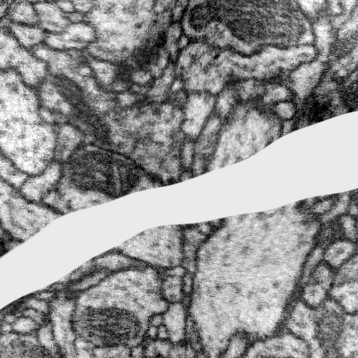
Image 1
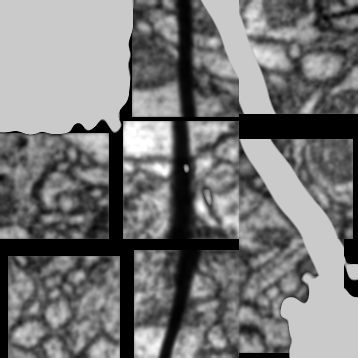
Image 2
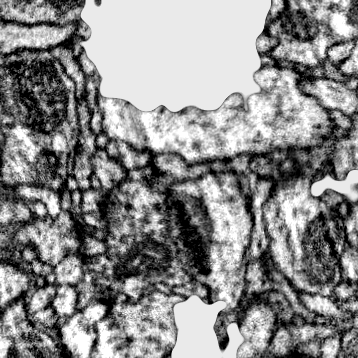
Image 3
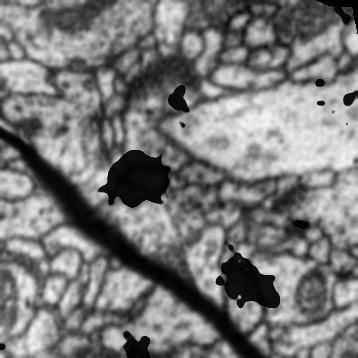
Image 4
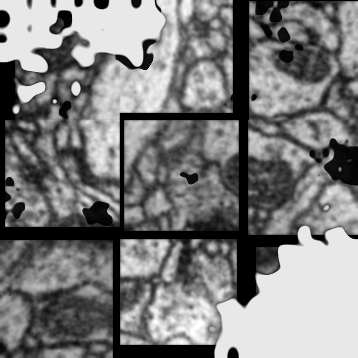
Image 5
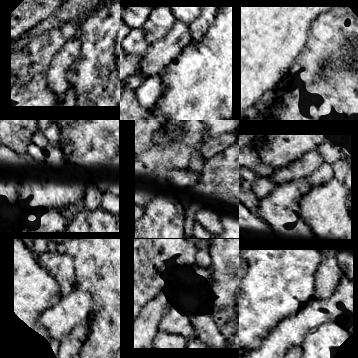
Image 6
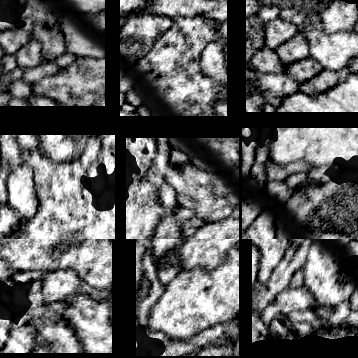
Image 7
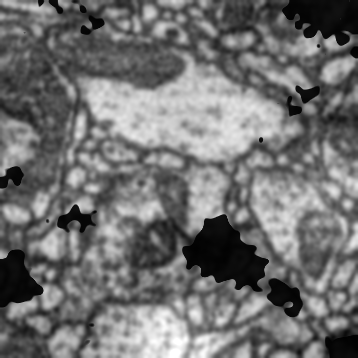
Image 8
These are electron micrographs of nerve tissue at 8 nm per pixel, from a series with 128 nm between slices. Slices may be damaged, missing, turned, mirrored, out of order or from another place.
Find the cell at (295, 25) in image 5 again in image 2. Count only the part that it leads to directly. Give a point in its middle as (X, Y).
(291, 283)

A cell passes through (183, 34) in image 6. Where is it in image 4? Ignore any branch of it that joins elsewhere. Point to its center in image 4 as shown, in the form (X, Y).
(239, 77)

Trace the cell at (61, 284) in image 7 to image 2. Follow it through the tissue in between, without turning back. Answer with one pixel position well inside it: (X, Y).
(27, 335)

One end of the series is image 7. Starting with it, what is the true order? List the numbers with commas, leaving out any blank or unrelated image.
7, 6, 4, 5, 1, 3, 8, 2

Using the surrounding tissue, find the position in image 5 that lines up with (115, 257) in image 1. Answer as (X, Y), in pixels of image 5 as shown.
(273, 130)

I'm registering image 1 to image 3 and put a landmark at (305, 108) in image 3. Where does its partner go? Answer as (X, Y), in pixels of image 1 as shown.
(234, 307)

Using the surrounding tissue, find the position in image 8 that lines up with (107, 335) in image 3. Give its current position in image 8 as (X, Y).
(98, 348)

